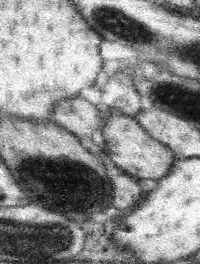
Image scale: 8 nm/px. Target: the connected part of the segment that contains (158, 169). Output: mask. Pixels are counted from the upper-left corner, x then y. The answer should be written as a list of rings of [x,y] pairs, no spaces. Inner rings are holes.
[[[111,112],[111,116],[105,120],[101,134],[103,134],[103,142],[107,144],[105,146],[107,156],[117,164],[117,168],[121,168],[125,174],[131,174],[137,180],[159,182],[165,176],[169,176],[169,172],[173,170],[173,164],[177,162],[175,152],[167,144],[157,140],[153,134],[149,134],[145,126],[133,116]]]

